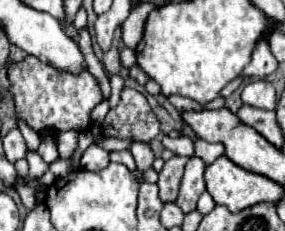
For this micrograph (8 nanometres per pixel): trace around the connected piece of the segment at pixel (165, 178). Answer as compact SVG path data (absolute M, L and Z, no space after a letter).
M173 155L169 161L165 161L165 167L159 173L159 181L157 181L159 199L163 203L177 199L179 183L181 183L181 177L183 177L183 167L185 167L187 161L189 161L189 157L179 157L179 155Z

